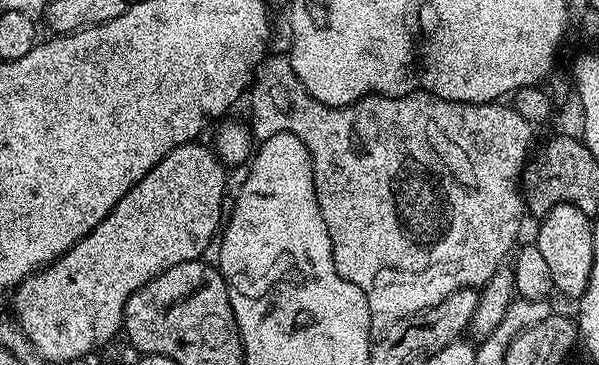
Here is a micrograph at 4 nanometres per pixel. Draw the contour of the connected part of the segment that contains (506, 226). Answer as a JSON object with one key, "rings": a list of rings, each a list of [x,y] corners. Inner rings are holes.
{"rings":[[[264,57],[263,61],[259,63],[249,87],[249,98],[251,94],[249,129],[252,135],[259,140],[274,134],[296,134],[301,140],[301,144],[305,144],[313,164],[317,204],[321,208],[321,216],[325,220],[325,228],[329,232],[335,270],[349,284],[353,284],[357,288],[361,288],[361,292],[365,292],[365,300],[376,319],[408,318],[411,314],[419,314],[422,310],[427,310],[430,306],[443,302],[445,296],[449,296],[453,292],[482,287],[508,261],[509,255],[517,246],[515,237],[519,234],[519,225],[522,224],[523,218],[525,219],[525,207],[519,183],[521,178],[521,158],[519,162],[521,123],[515,109],[510,105],[494,102],[450,102],[444,98],[422,92],[406,94],[400,98],[384,98],[381,94],[370,94],[369,97],[357,100],[348,106],[326,106],[318,102],[305,89],[301,80],[297,80],[291,67],[290,57],[271,57]]]}

